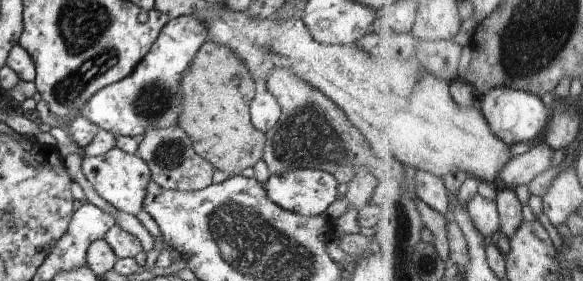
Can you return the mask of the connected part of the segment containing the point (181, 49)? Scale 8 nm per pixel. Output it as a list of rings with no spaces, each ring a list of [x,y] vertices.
[[[180,16],[170,19],[152,49],[132,74],[94,94],[87,106],[84,106],[82,116],[116,137],[142,138],[152,129],[179,125],[179,117],[183,110],[183,96],[180,95],[178,84],[191,68],[207,36],[206,24],[198,16]]]

